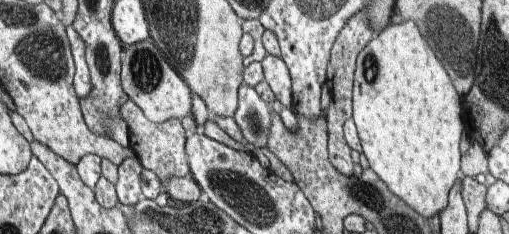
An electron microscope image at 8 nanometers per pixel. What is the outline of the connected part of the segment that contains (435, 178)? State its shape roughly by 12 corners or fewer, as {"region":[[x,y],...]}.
{"region":[[414,20],[360,51],[362,154],[420,216],[448,206],[466,114]]}

